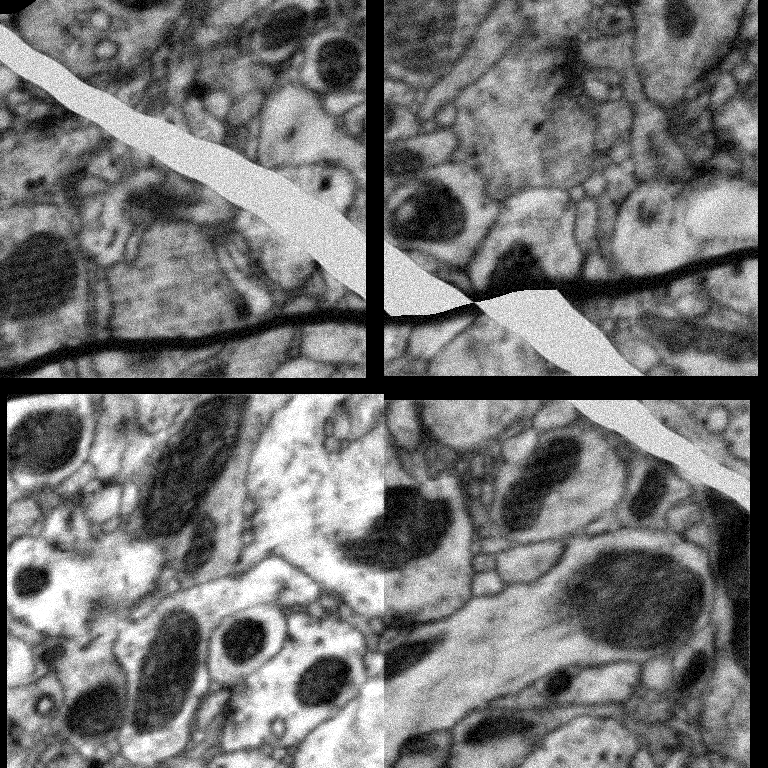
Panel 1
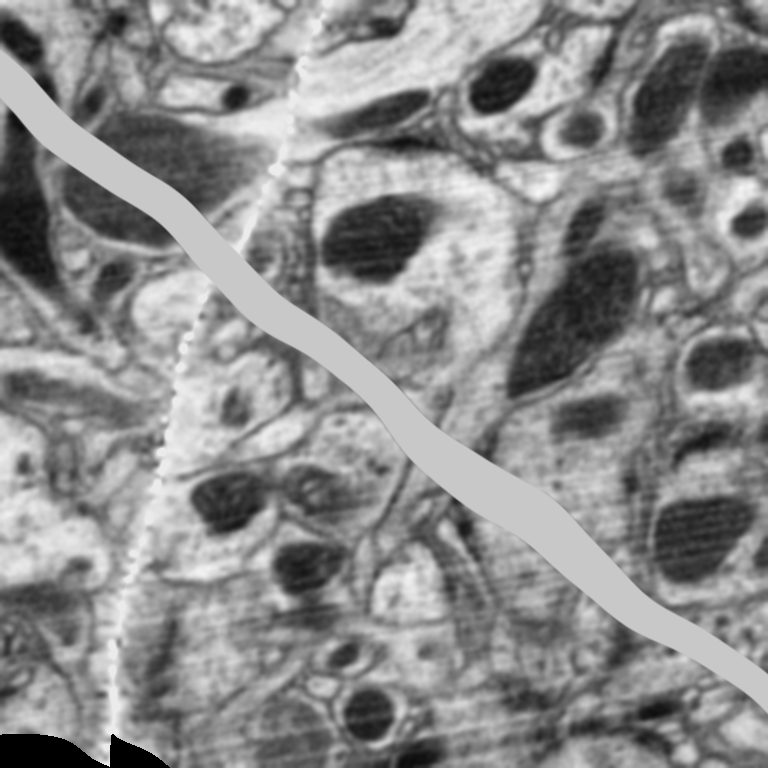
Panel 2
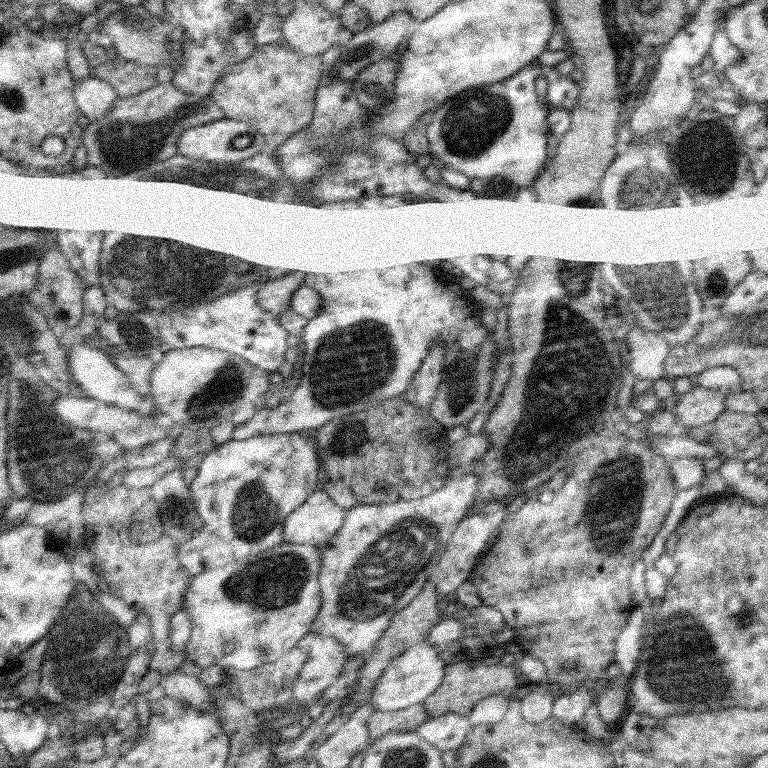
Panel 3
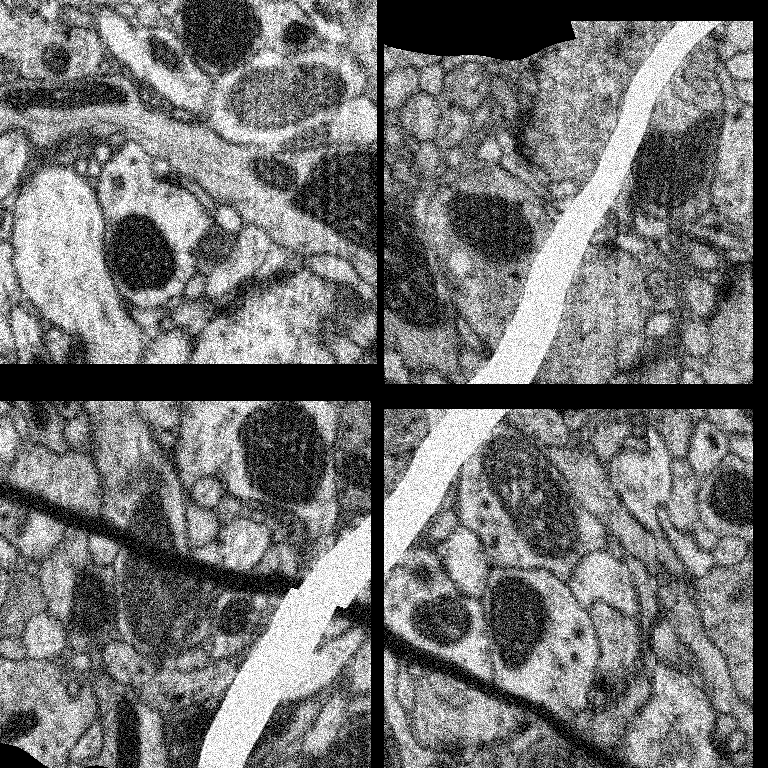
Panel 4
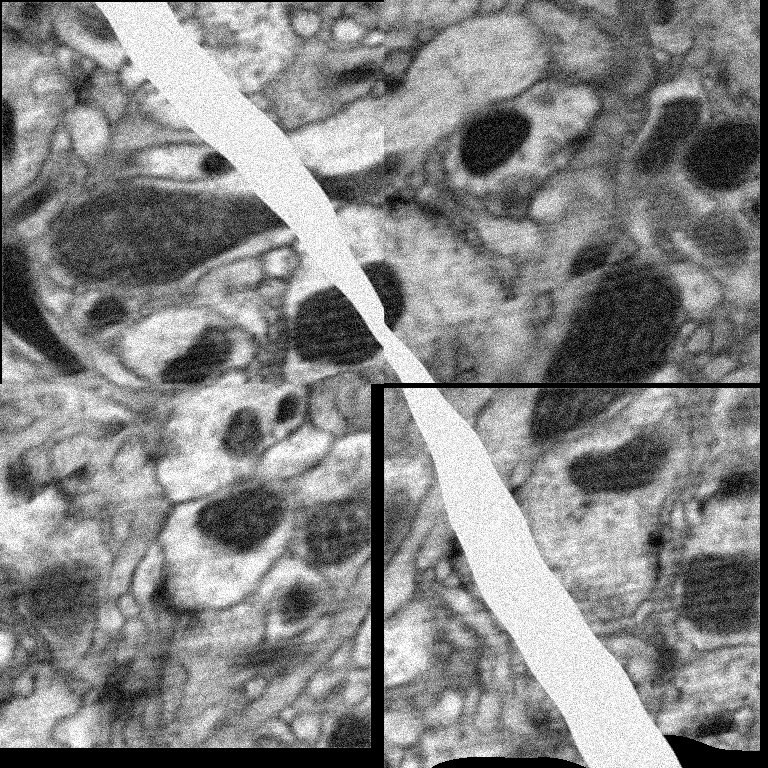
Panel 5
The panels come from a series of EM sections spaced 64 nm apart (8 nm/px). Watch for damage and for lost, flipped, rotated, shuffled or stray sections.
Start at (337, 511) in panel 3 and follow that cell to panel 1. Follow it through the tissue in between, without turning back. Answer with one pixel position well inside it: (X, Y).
(428, 334)

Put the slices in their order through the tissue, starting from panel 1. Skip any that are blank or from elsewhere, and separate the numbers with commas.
1, 2, 5, 4, 3

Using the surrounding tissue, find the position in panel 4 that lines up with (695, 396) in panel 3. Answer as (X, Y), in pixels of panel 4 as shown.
(410, 123)

